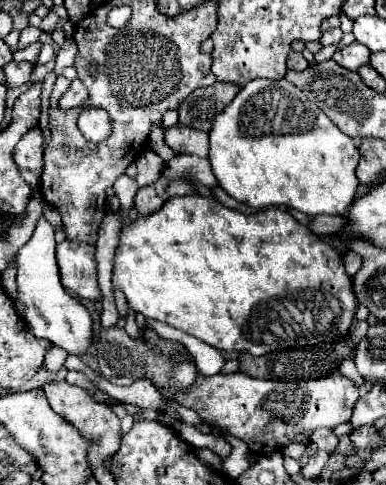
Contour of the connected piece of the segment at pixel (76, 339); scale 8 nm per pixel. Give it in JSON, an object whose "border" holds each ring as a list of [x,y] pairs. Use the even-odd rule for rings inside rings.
{"border":[[[41,217],[35,233],[31,239],[17,251],[17,303],[25,307],[25,321],[31,333],[39,339],[51,341],[55,347],[65,349],[71,355],[83,355],[91,343],[91,315],[89,311],[71,297],[61,281],[59,281],[59,267],[55,261],[55,237],[51,223]]]}

